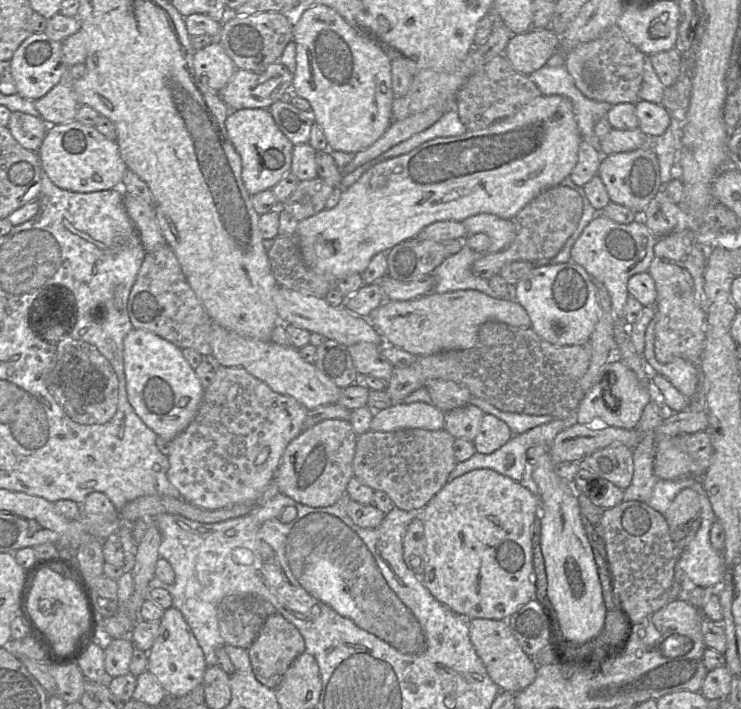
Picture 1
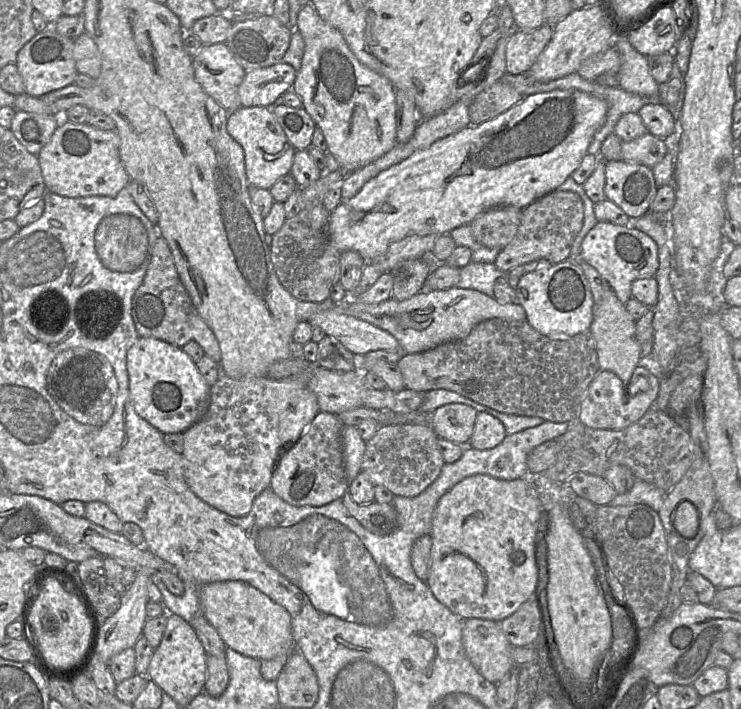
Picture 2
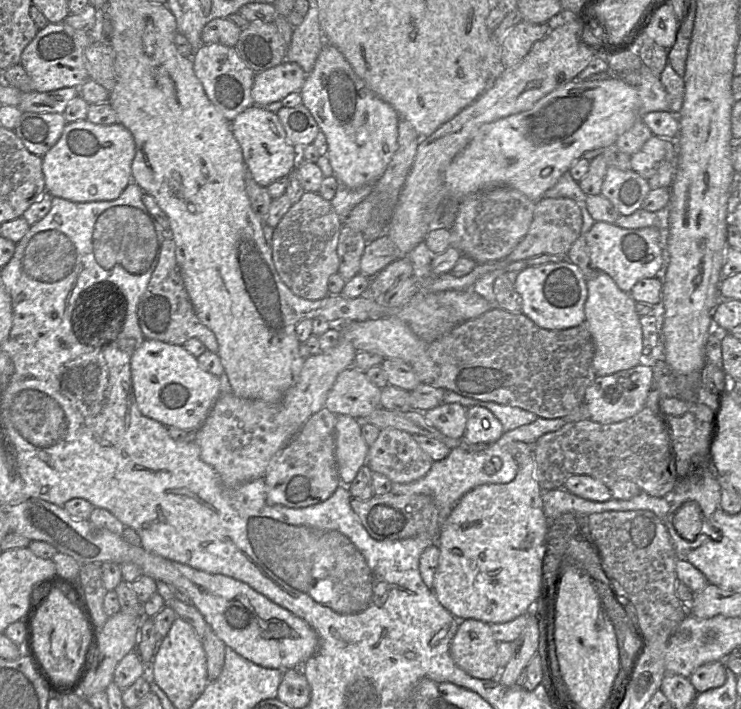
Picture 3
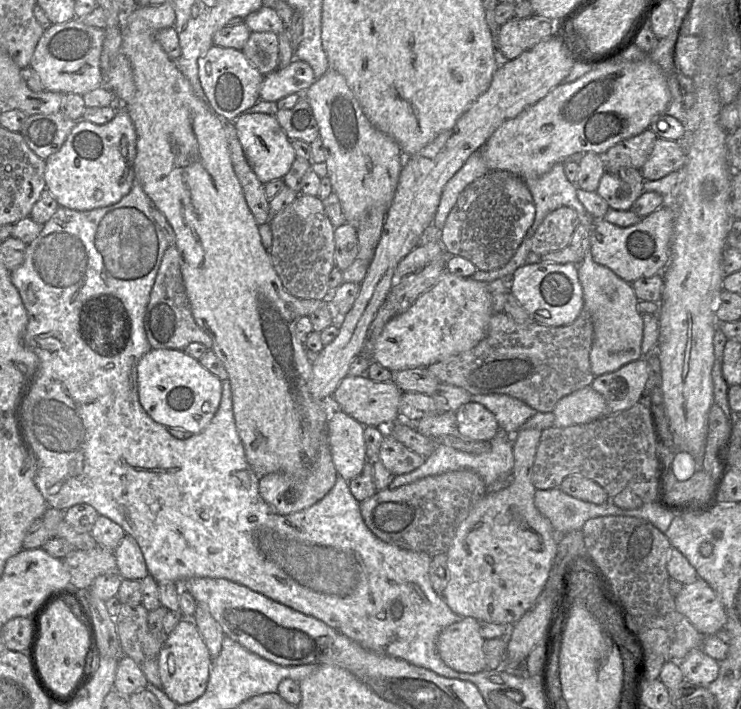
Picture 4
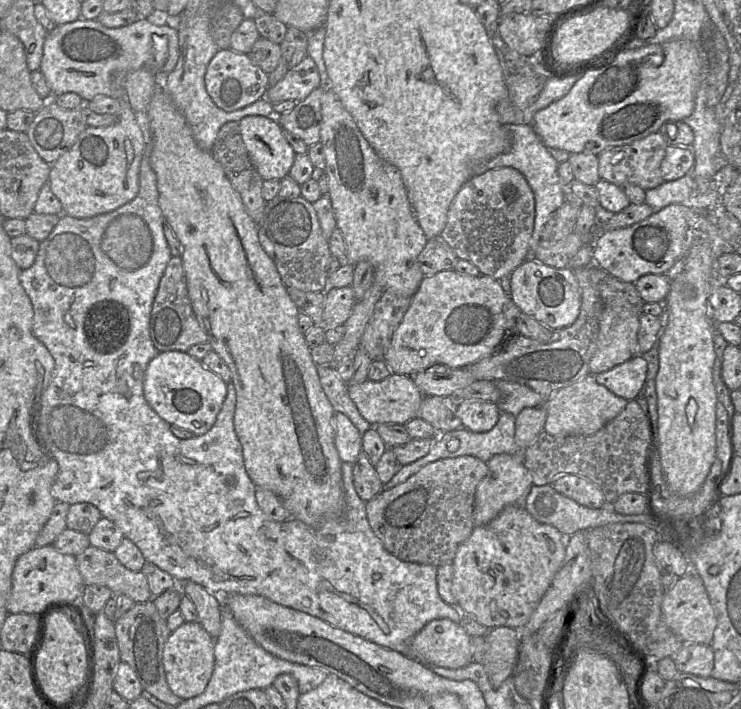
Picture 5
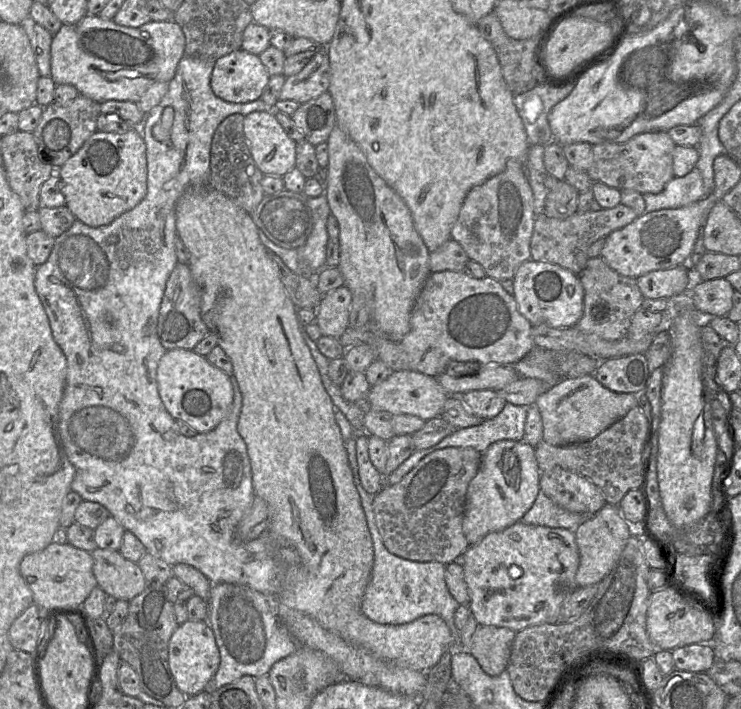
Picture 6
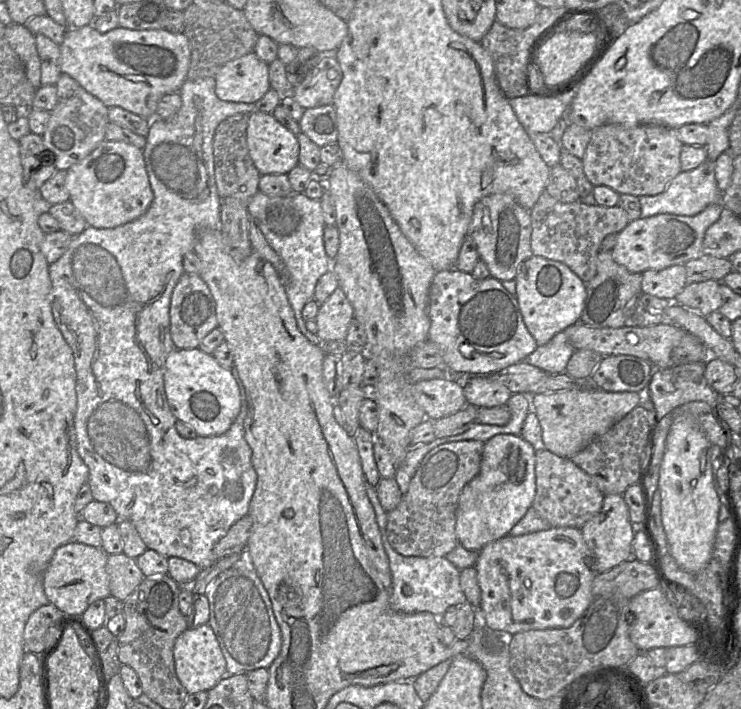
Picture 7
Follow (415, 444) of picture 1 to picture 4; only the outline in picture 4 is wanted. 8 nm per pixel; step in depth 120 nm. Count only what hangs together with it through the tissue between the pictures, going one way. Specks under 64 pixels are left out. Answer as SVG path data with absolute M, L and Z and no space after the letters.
M385 432L379 451L379 460L386 469L397 476L417 469L426 458L410 450L391 434Z

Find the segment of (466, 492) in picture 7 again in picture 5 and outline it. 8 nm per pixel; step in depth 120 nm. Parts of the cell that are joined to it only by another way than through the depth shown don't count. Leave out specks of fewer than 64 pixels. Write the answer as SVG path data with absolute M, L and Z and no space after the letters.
M497 454L486 463L487 475L479 482L475 491L473 523L475 527L492 521L507 506L522 505L533 486L532 477L519 454Z

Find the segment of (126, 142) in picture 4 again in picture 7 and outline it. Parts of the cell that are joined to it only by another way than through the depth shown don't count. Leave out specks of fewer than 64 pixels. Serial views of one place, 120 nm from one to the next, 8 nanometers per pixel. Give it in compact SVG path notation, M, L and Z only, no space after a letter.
M104 140L86 158L68 169L65 187L69 200L87 222L87 227L96 229L115 228L136 220L148 210L154 199L143 150L121 141Z

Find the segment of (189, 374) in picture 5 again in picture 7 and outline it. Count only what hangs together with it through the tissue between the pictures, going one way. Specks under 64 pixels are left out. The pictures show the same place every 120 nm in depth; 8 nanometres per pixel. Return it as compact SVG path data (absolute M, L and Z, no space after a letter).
M199 348L176 349L167 357L164 390L175 418L190 425L201 437L225 433L241 410L240 392L231 369L222 367L213 355Z

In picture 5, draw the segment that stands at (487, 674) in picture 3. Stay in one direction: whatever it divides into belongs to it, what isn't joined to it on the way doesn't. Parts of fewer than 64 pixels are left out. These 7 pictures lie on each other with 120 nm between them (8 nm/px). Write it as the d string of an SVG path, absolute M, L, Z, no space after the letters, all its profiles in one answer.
M434 619L411 639L407 654L425 666L459 669L473 661L471 636L460 623Z

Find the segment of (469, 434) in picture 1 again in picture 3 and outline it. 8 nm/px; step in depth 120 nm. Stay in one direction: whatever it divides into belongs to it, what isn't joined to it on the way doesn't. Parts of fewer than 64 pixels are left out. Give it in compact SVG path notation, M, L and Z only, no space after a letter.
M442 403L423 412L426 422L447 437L464 437L467 423L467 407L458 403Z

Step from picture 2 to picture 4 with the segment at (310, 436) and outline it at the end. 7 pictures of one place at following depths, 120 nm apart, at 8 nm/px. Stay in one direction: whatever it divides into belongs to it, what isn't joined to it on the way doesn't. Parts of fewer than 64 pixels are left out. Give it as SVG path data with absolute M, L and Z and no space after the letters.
M322 446L317 462L312 472L304 478L293 478L281 472L273 472L260 477L259 493L262 499L269 504L276 513L288 515L304 510L320 501L334 486L337 471L332 460L330 446Z

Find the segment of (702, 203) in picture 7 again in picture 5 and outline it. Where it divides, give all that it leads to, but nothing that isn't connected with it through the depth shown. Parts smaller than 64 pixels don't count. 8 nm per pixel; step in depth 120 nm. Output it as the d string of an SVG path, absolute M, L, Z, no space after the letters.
M686 174L676 180L664 181L656 188L645 190L645 203L656 212L670 204L687 202L693 194L694 180L691 174Z

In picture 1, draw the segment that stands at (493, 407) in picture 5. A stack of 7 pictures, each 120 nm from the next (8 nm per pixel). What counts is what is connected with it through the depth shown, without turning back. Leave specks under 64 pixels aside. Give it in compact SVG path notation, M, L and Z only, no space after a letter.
M484 413L473 444L478 453L491 454L505 445L512 436L509 426L504 421Z

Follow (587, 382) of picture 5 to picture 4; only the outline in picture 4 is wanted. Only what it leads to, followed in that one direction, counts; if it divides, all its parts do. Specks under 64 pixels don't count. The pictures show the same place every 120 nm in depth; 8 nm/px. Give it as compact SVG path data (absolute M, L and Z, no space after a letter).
M587 386L561 398L554 407L554 427L584 424L608 415L604 397Z

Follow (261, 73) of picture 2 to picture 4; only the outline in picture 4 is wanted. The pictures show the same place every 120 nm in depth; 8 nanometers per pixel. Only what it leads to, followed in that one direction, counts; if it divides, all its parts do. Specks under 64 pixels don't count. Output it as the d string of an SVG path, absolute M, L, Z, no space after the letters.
M294 59L286 67L264 75L259 92L260 100L277 102L294 93L303 94L315 80L312 67L303 60Z

